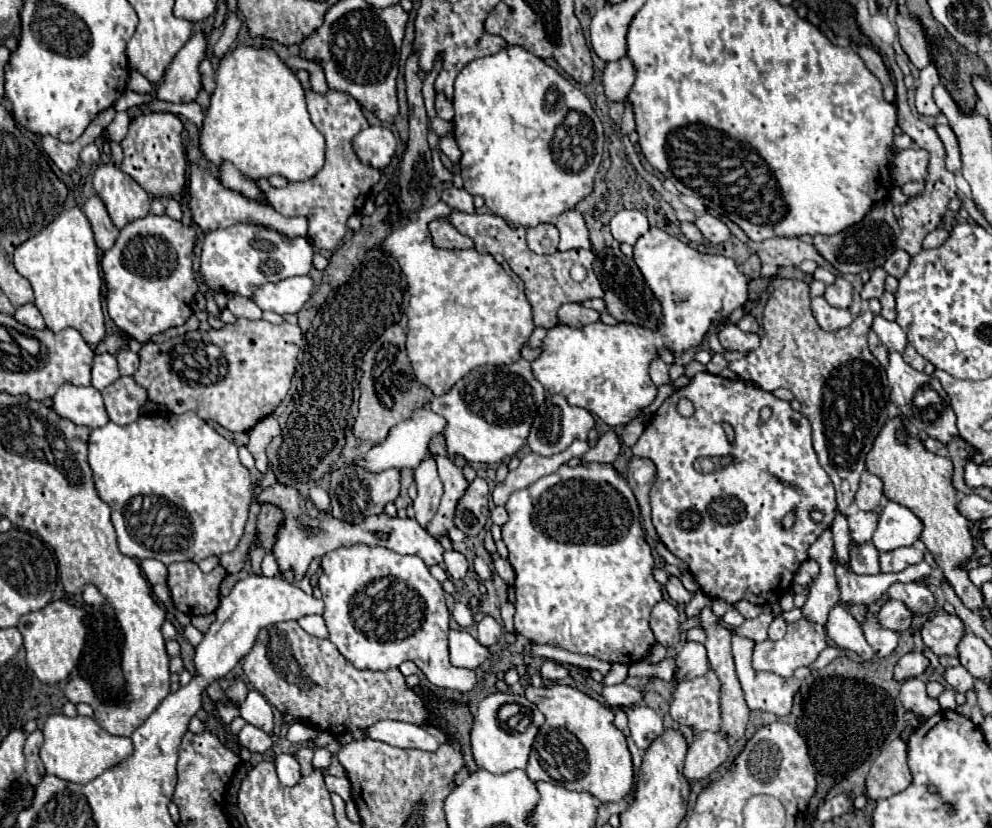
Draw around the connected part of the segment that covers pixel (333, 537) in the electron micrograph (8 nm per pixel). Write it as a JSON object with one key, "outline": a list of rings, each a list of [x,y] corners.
{"outline":[[[275,482],[269,488],[263,488],[257,496],[257,502],[259,504],[273,504],[283,512],[285,520],[279,524],[279,530],[275,534],[275,546],[271,552],[279,564],[279,570],[293,572],[297,582],[303,580],[303,576],[307,574],[311,560],[315,560],[315,558],[321,560],[331,550],[337,550],[341,546],[351,548],[355,544],[383,546],[383,548],[389,548],[397,554],[417,554],[427,566],[443,564],[443,546],[427,530],[423,530],[417,524],[417,520],[413,520],[413,518],[401,520],[399,516],[391,518],[385,512],[381,512],[381,514],[373,514],[373,516],[363,518],[361,524],[351,524],[347,520],[333,518],[329,512],[317,510],[315,504],[311,504],[311,500],[305,498],[295,486],[287,486],[281,482]]]}

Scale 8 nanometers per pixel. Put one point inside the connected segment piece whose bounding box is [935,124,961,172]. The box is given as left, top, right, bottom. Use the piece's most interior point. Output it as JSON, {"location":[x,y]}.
{"location":[952,159]}

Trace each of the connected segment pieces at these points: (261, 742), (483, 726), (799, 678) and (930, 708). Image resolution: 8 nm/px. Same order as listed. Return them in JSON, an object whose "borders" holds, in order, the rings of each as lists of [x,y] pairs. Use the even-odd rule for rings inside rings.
{"borders":[[[[245,724],[243,728],[241,728],[241,732],[237,734],[237,738],[239,738],[239,744],[243,746],[243,748],[247,748],[249,752],[259,752],[259,754],[263,754],[263,752],[267,752],[271,746],[273,746],[273,740],[271,740],[271,736],[267,736],[263,730],[259,730],[259,728],[255,728],[255,726],[251,726],[251,724]]],[[[493,692],[493,694],[485,696],[479,702],[477,716],[475,716],[473,730],[471,730],[471,746],[473,746],[473,758],[475,758],[477,766],[491,772],[491,774],[505,774],[505,772],[513,772],[517,769],[525,770],[527,758],[531,752],[531,744],[533,744],[535,734],[543,722],[545,722],[545,716],[541,716],[541,712],[537,712],[537,708],[533,704],[529,704],[525,696],[519,696],[513,692]],[[507,702],[519,704],[523,708],[523,714],[527,714],[529,726],[525,732],[517,732],[507,726],[501,726],[499,718],[497,718],[497,710],[499,710],[499,706],[503,706]]],[[[735,634],[733,640],[731,640],[731,646],[733,646],[733,658],[735,658],[737,678],[739,678],[739,682],[741,682],[741,688],[743,688],[745,702],[747,702],[749,710],[773,712],[773,714],[777,714],[777,716],[789,714],[791,704],[793,704],[793,694],[799,690],[801,682],[803,682],[805,676],[809,674],[809,668],[797,668],[791,678],[781,678],[781,676],[777,676],[777,674],[773,674],[773,672],[757,672],[757,670],[751,666],[755,642],[749,640],[749,638],[743,638],[743,636],[737,636],[737,634]]],[[[911,678],[907,682],[903,682],[901,686],[901,702],[905,706],[905,710],[915,712],[919,716],[935,716],[937,712],[941,712],[941,706],[937,702],[937,698],[931,698],[925,690],[925,682],[921,682],[919,678]]]]}

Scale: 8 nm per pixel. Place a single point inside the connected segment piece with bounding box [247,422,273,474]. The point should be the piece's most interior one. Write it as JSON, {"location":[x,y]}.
{"location":[259,437]}

